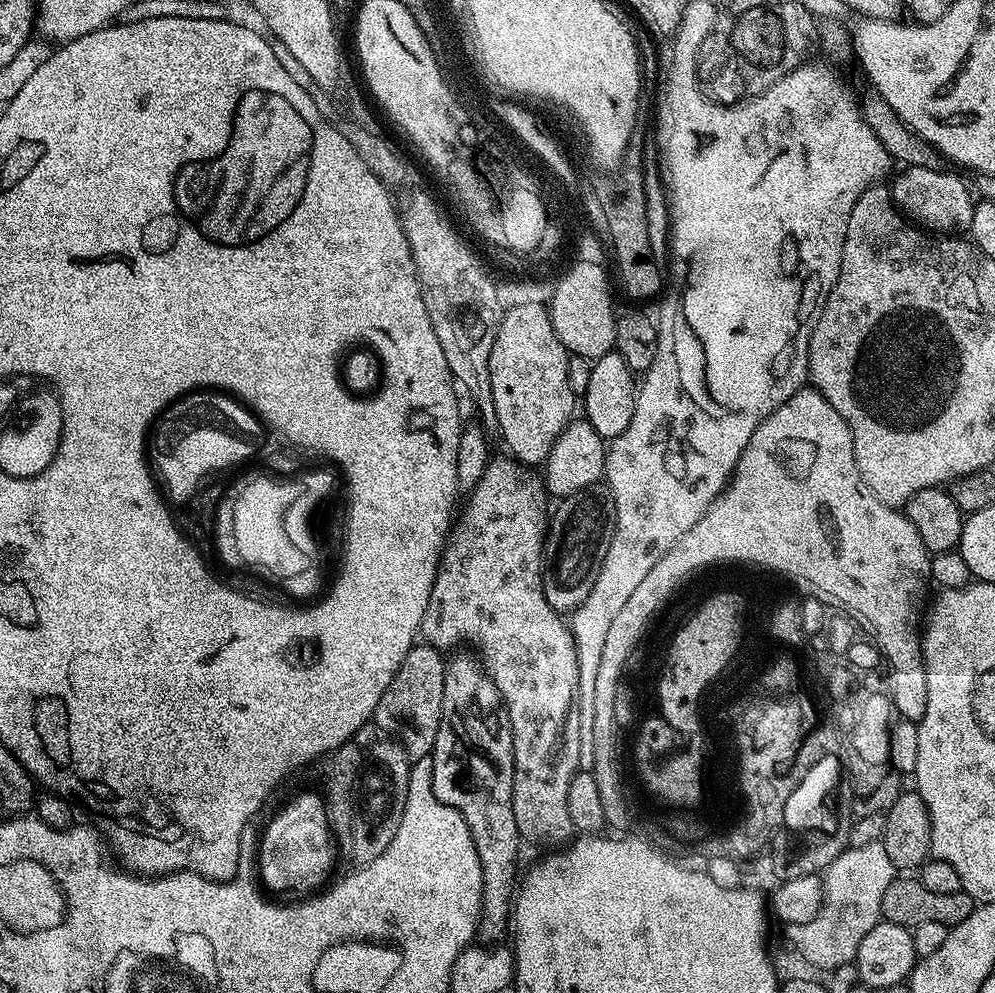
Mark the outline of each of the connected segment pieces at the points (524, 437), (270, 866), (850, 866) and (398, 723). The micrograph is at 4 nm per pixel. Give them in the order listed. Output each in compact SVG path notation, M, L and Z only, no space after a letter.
M544 304L514 306L507 309L500 317L500 324L495 328L494 346L490 350L490 390L494 394L494 414L498 436L504 439L509 448L511 459L520 461L525 466L543 465L547 460L552 444L562 434L562 430L574 419L578 408L578 398L570 390L568 377L569 352L558 342L554 334L552 319Z
M316 790L302 792L275 814L262 836L258 852L261 885L274 892L310 890L329 876L336 858L338 845L329 826L323 795Z
M870 842L870 846L851 846L844 849L838 854L838 858L834 858L834 862L830 862L830 866L825 868L822 873L824 881L824 901L822 902L822 910L818 910L818 914L814 918L810 918L810 922L805 924L793 924L787 929L788 936L792 939L792 944L796 947L796 952L809 964L812 968L824 974L831 974L838 967L844 967L852 964L858 954L858 946L862 946L862 938L866 938L866 934L870 934L870 930L874 930L874 926L880 923L882 917L882 894L886 894L886 890L897 879L898 870L894 866L894 862L890 862L890 858L886 855L886 846L880 842Z
M417 642L406 654L402 666L398 666L398 674L394 674L390 686L386 686L386 694L382 694L378 702L375 724L381 733L389 732L400 739L403 755L409 761L423 760L432 755L442 714L445 671L445 653L432 644Z

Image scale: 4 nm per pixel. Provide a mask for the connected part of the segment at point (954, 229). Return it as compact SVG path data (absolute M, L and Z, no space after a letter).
M905 167L904 172L896 181L891 181L892 203L900 209L909 221L915 222L919 227L932 234L964 234L972 227L972 210L974 207L974 192L971 187L964 185L960 176L952 172L944 172L940 168L910 168Z

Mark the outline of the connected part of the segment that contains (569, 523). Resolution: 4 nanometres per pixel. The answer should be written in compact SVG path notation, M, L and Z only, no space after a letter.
M600 486L565 496L557 504L544 542L544 593L555 612L571 614L594 590L616 524L616 507L612 493Z

